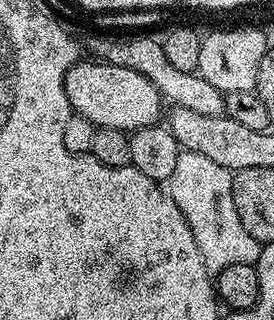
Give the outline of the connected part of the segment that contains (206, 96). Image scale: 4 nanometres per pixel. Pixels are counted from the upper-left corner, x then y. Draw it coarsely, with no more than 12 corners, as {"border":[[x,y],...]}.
{"border":[[148,35],[92,37],[93,58],[146,75],[169,106],[225,115],[224,94]]}

